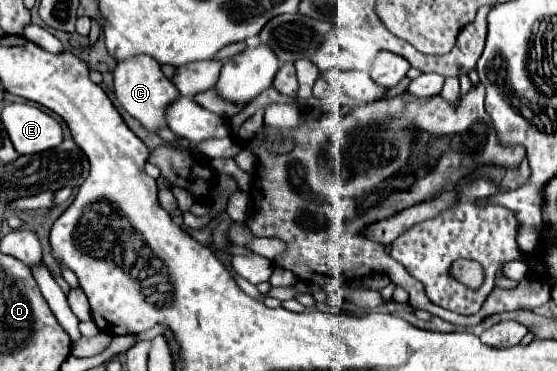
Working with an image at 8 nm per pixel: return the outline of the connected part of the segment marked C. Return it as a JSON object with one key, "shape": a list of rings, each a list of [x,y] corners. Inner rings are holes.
{"shape":[[[132,57],[130,61],[118,61],[114,69],[114,93],[120,105],[126,113],[130,113],[134,119],[138,119],[148,131],[156,131],[158,127],[166,127],[164,121],[164,107],[172,103],[176,97],[180,97],[178,89],[170,85],[170,79],[164,77],[160,71],[158,61],[152,57]]]}

